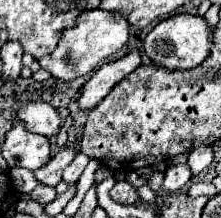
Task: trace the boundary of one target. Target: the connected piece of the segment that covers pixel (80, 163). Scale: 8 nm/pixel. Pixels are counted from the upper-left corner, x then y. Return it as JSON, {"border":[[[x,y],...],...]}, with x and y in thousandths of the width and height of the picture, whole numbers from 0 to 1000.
{"border":[[[348,702],[339,729],[294,766],[294,784],[285,784],[285,830],[294,830],[294,839],[348,839],[348,821],[357,821],[357,803],[376,794],[376,775],[385,775],[394,748],[403,748],[403,720],[376,711],[376,702]]]}

